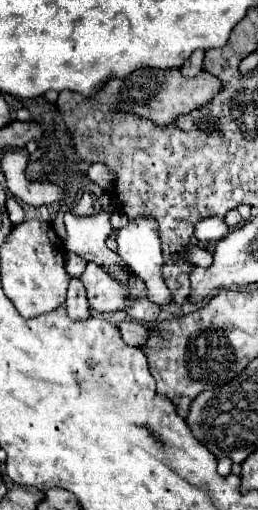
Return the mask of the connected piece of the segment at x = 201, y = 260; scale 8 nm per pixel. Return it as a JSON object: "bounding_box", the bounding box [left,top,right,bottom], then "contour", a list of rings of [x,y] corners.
{"bounding_box":[186,245,214,269],"contour":[[[188,245],[186,253],[188,253],[188,261],[190,261],[190,263],[194,263],[194,265],[198,265],[198,267],[204,267],[204,269],[208,269],[208,267],[212,265],[212,261],[214,261],[214,255],[212,255],[210,251],[202,249],[202,247]]]}

